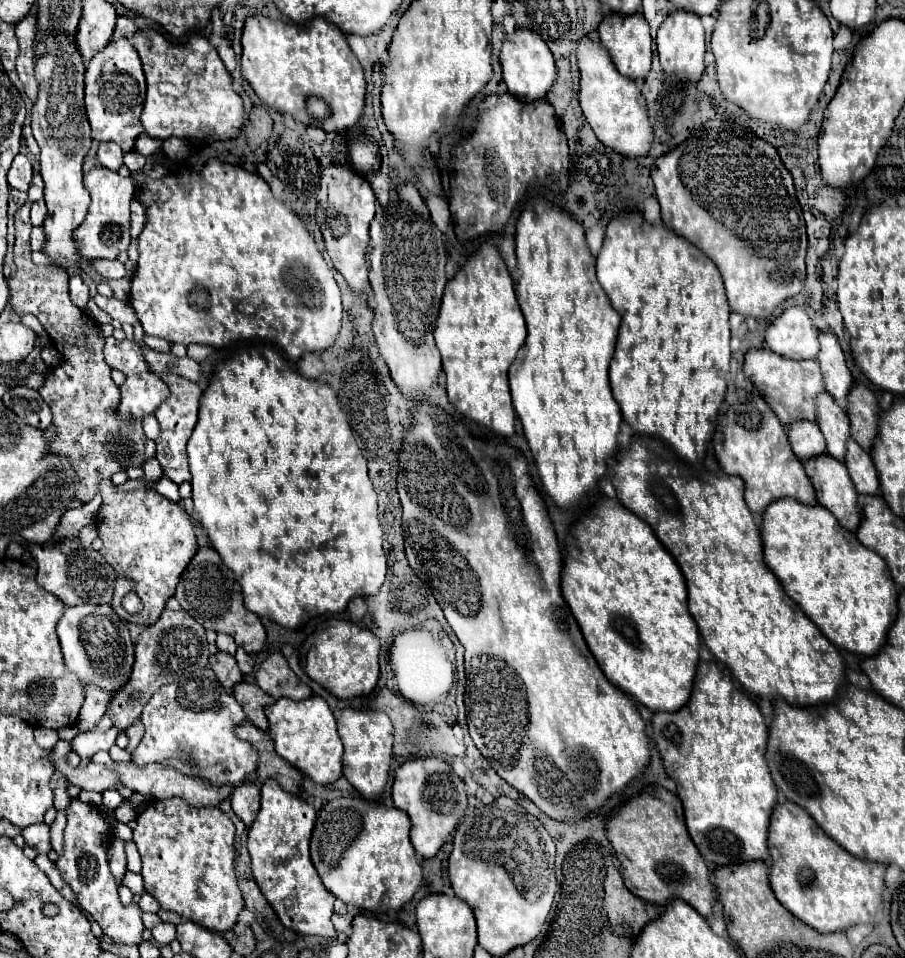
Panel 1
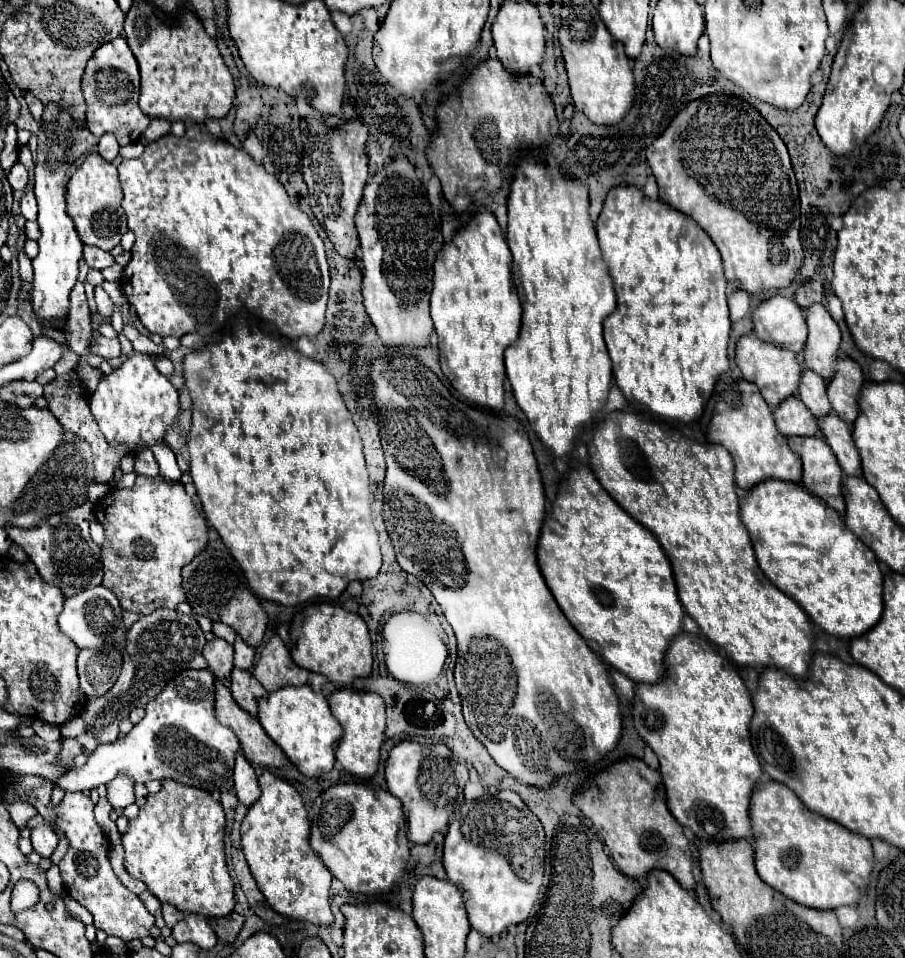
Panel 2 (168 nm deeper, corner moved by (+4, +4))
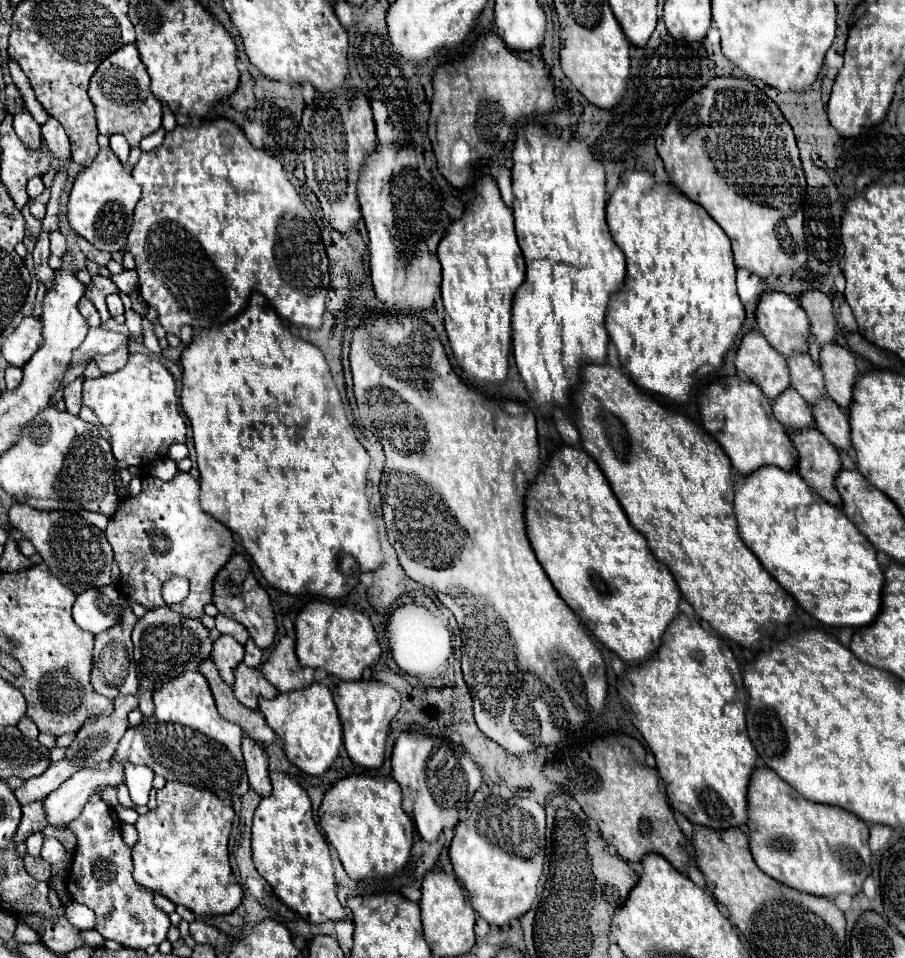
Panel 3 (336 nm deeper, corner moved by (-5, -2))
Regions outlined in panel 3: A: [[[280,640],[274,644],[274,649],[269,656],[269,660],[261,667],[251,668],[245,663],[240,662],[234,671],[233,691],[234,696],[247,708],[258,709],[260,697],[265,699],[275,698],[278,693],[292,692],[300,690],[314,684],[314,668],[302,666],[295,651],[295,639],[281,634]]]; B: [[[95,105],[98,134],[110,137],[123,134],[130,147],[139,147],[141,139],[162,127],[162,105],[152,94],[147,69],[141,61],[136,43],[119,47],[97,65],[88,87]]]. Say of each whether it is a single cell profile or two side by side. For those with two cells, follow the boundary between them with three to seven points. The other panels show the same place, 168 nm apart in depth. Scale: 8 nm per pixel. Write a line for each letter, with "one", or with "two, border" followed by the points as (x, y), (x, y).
A: two, border (260, 667), (260, 672), (278, 692)
B: one

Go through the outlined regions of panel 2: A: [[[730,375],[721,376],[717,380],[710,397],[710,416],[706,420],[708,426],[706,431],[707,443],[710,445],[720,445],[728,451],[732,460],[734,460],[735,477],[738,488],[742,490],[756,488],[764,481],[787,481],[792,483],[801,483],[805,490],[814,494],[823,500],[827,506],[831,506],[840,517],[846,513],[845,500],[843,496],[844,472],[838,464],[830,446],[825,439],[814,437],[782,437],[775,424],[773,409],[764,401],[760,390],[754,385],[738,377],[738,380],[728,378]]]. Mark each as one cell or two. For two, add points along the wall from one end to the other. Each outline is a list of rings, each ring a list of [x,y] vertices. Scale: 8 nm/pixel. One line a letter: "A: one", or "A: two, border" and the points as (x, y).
A: two, border (788, 439), (787, 444), (801, 462), (801, 482)

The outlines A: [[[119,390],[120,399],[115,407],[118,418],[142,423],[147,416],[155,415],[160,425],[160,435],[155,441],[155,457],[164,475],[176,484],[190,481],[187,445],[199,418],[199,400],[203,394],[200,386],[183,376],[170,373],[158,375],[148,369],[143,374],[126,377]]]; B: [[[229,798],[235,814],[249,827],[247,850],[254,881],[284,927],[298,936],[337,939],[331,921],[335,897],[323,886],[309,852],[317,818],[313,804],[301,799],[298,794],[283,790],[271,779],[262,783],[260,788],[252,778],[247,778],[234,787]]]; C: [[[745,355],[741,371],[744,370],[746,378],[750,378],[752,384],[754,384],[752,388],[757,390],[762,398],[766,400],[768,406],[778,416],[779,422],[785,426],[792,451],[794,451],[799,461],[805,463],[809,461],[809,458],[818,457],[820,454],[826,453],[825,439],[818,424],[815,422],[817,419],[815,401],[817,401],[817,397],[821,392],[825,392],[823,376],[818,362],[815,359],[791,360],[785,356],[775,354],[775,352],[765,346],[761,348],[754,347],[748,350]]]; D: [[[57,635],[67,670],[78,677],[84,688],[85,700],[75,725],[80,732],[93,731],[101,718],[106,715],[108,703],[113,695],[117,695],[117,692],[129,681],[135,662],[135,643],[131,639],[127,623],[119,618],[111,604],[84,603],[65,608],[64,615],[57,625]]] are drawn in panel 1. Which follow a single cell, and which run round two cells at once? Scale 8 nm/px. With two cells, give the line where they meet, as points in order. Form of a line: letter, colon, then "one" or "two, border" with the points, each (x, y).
A: two, border (160, 375), (159, 377), (169, 389), (169, 395), (155, 410), (155, 414)
B: two, border (261, 788), (259, 809), (249, 826)
C: two, border (814, 421), (799, 419), (793, 421), (786, 428)
D: two, border (83, 686), (89, 683), (94, 684), (112, 695)

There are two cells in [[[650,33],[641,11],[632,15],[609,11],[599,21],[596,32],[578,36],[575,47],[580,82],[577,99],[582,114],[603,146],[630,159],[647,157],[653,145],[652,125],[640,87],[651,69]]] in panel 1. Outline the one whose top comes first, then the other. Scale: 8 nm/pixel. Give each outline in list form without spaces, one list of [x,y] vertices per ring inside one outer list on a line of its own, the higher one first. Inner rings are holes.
[[[641,11],[632,15],[606,12],[597,25],[596,33],[602,47],[606,48],[610,54],[618,72],[627,78],[636,80],[639,84],[643,83],[651,69],[653,50],[650,25]]]
[[[596,32],[578,36],[575,51],[580,82],[577,99],[593,134],[603,146],[616,150],[627,158],[647,157],[653,145],[653,131],[640,84],[618,72]]]

